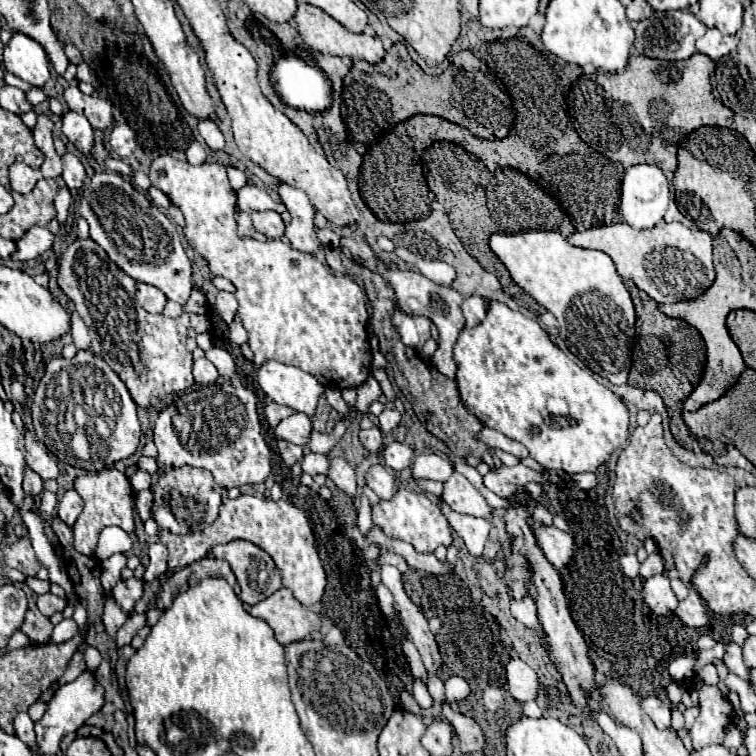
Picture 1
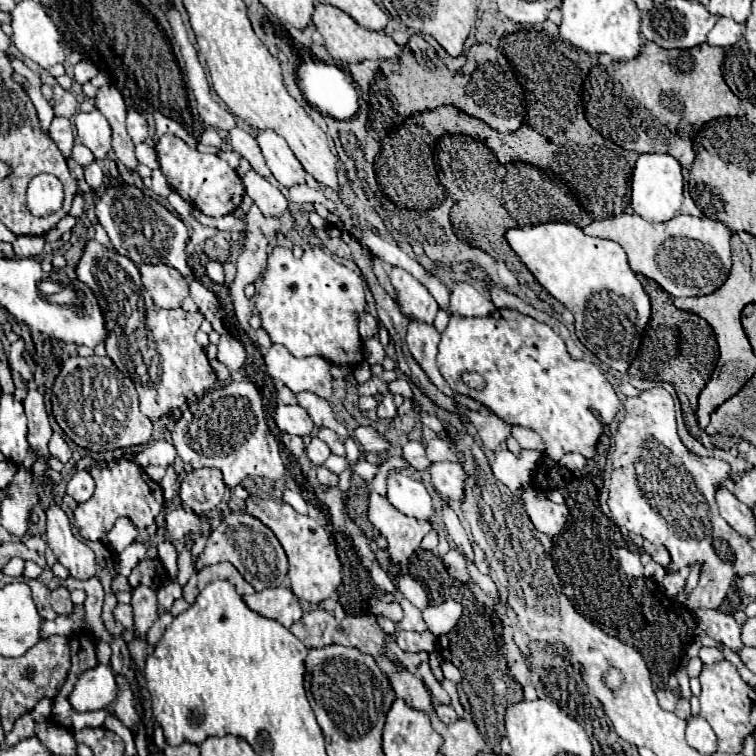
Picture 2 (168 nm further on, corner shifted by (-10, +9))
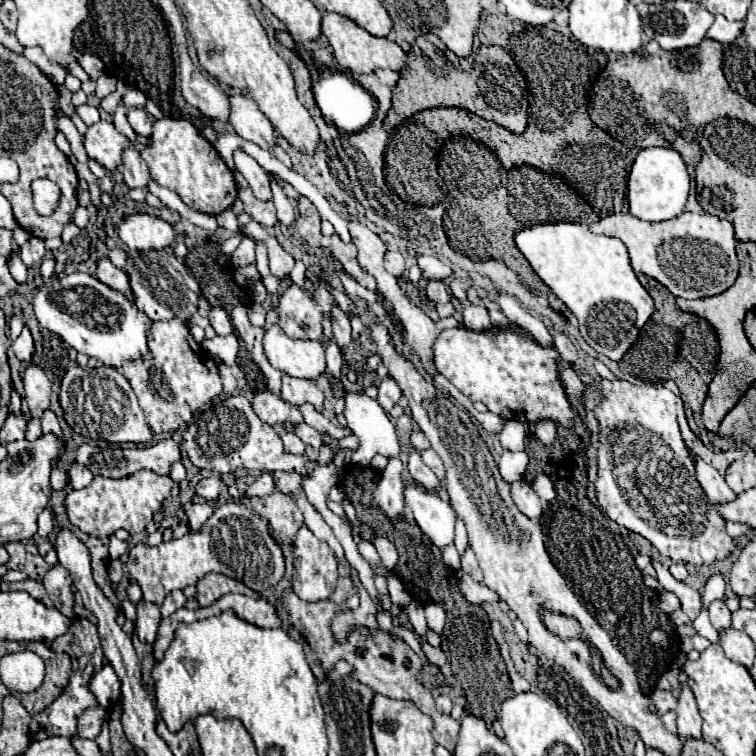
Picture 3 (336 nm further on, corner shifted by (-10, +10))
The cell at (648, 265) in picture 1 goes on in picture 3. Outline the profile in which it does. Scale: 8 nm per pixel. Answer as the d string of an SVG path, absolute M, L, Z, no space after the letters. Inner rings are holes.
M683 212L673 220L653 224L631 214L609 214L597 224L591 224L591 232L619 238L629 250L633 270L655 278L679 298L705 298L721 294L733 286L739 274L733 224L717 216Z

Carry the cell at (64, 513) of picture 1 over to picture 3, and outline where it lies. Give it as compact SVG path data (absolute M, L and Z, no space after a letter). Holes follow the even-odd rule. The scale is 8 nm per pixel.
M77 462L71 464L71 468L69 468L69 482L71 482L71 486L75 490L85 488L91 480L93 480L93 474L91 474L91 470L87 470L87 466L79 466Z

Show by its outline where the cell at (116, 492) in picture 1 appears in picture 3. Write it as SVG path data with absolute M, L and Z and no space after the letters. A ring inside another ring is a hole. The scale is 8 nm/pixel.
M147 470L121 480L95 476L83 490L71 490L63 500L63 506L71 524L85 534L103 538L111 536L119 528L125 528L129 534L139 534L153 520L153 514L161 510L161 504L171 494L171 488L173 480L169 476L159 476Z

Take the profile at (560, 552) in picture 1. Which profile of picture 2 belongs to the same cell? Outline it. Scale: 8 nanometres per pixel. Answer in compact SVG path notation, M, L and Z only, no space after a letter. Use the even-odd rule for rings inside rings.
M523 489L523 505L537 531L549 537L557 537L565 531L571 515L565 505L555 505L549 499L541 501L535 497L533 489Z

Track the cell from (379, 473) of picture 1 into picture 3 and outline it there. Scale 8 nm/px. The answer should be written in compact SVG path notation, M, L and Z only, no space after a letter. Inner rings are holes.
M405 488L405 502L409 504L419 528L441 550L453 544L455 538L455 512L449 502L427 494L419 488Z

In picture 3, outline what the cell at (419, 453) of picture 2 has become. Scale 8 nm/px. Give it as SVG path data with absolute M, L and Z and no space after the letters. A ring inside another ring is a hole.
M417 450L411 452L407 468L409 468L409 474L411 474L411 476L413 476L413 478L415 478L415 480L425 488L425 492L435 494L437 488L441 486L441 480L433 474L433 470L431 470L429 466L423 464L423 460L421 460L421 456L419 456Z

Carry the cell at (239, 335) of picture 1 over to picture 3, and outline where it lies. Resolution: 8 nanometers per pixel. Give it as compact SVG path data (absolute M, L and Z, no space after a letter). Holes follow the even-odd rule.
M253 304L249 308L249 320L253 326L265 326L265 308L261 304Z

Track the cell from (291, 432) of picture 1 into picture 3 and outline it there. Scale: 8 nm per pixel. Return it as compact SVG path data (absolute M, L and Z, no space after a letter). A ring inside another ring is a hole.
M269 390L255 392L253 398L251 398L251 404L253 404L255 414L271 426L279 426L279 424L295 426L295 424L303 422L303 416L295 406L291 406L289 402L273 396Z

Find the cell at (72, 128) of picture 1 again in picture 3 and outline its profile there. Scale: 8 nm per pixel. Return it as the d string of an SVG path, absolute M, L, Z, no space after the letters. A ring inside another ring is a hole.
M101 120L93 126L89 126L89 130L85 134L85 150L87 150L89 158L99 162L109 172L113 172L121 164L123 150L136 148L141 151L144 147L144 144L135 144L129 138L125 138L123 134L119 134L115 130L115 126L107 120Z

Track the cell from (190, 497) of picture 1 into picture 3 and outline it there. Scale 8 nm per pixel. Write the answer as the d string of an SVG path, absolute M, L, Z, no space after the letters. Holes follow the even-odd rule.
M205 478L197 486L197 494L209 502L215 502L219 496L219 484L221 484L221 480L217 480L217 478Z

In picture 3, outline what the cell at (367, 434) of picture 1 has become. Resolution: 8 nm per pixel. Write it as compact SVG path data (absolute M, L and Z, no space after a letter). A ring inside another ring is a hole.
M387 376L387 378L381 380L381 384L379 384L379 396L377 396L377 402L383 406L385 412L389 412L389 410L397 404L397 400L399 400L401 394L403 394L403 392L399 390L397 382L395 382L391 376Z

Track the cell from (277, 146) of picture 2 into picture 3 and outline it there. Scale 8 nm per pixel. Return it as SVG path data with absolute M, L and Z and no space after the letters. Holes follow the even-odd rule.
M227 88L227 96L229 96L229 108L231 108L229 124L233 126L233 130L241 138L251 140L265 150L271 150L277 144L275 142L277 132L273 130L267 116L259 110L257 102L247 98L241 90L235 90L235 88Z

